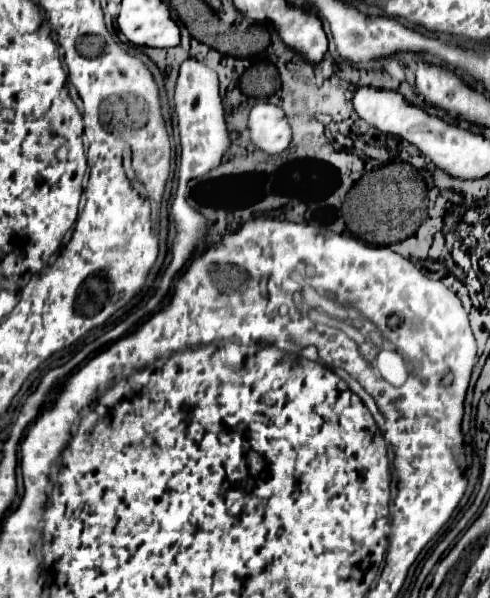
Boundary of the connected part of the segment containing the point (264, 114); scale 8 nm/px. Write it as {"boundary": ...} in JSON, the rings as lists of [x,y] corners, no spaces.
{"boundary":[[[256,102],[248,114],[250,142],[264,154],[280,154],[288,148],[292,130],[284,112],[268,102]]]}

